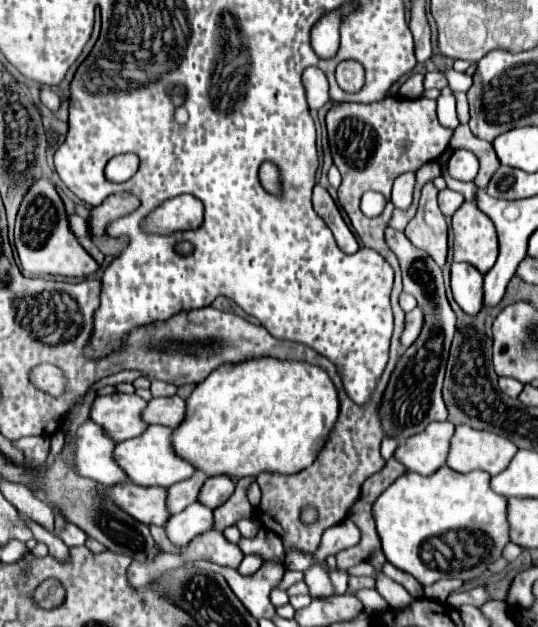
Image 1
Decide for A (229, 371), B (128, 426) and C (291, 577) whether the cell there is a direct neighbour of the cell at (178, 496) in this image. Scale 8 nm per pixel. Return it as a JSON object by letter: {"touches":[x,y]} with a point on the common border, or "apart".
{"A":{"touches":[204,472]},"B":"apart","C":"apart"}

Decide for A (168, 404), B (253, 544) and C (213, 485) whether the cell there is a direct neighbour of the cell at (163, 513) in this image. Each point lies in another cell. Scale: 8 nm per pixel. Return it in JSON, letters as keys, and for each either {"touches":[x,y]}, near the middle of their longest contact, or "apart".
{"A":"apart","B":"apart","C":"apart"}

